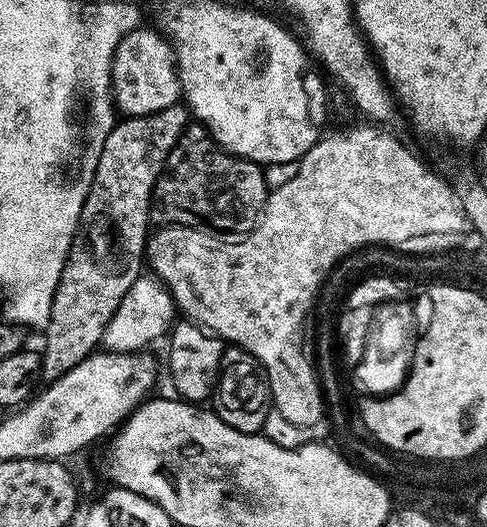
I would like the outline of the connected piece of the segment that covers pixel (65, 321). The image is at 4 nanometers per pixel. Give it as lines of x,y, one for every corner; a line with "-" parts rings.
179,102
168,106
168,110
156,110
156,114
144,114
143,116
128,116
117,122
108,130
110,131
98,154
96,166
92,174
92,180
87,183
87,190
85,196
84,206
81,208
81,218
79,220
79,228
74,234
73,242
70,243
69,252
66,255
65,264
61,270
60,282
57,283
57,288
53,294
52,306
49,310
49,322
44,326
44,350
41,349
40,355
42,357
41,368
41,383
43,385
51,384
58,381
70,369
74,369
84,358
91,355
100,345
103,332
106,329
107,323
115,316
116,310
120,306
120,302
124,300
124,296
128,294
128,290
132,288
137,282
139,276
144,272
144,257
146,254
146,242
148,233
151,231
150,225
150,208
152,212
152,201
154,199
154,187
162,173
162,167
166,164
168,154
172,150
172,146
176,146
176,142
182,136
182,130
187,124
191,123
192,113
185,103

